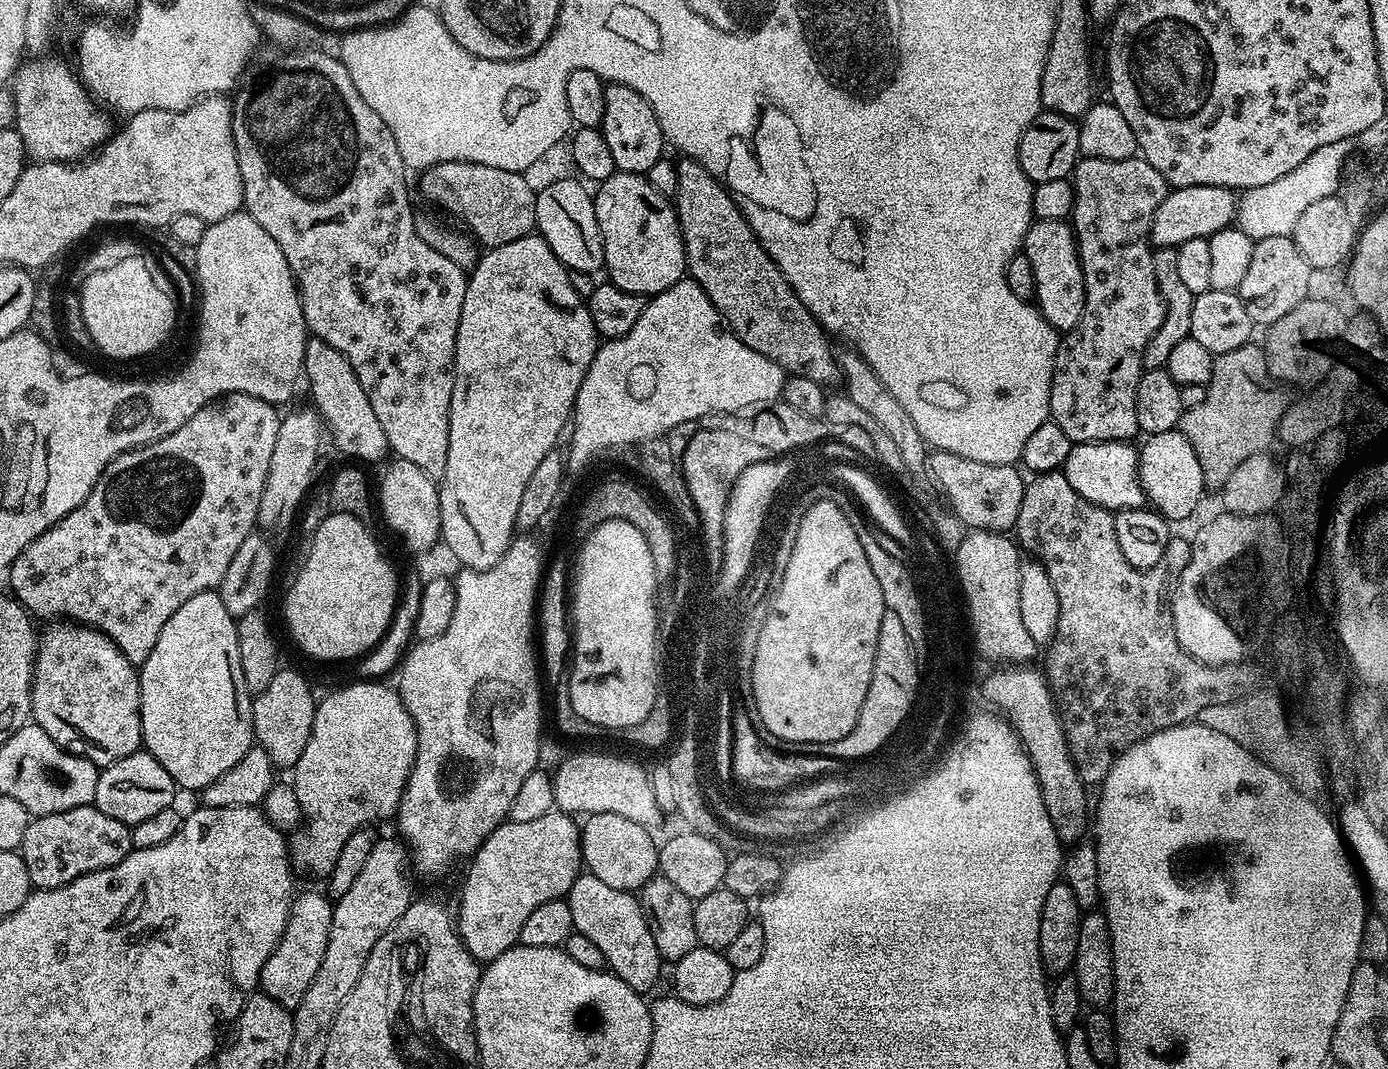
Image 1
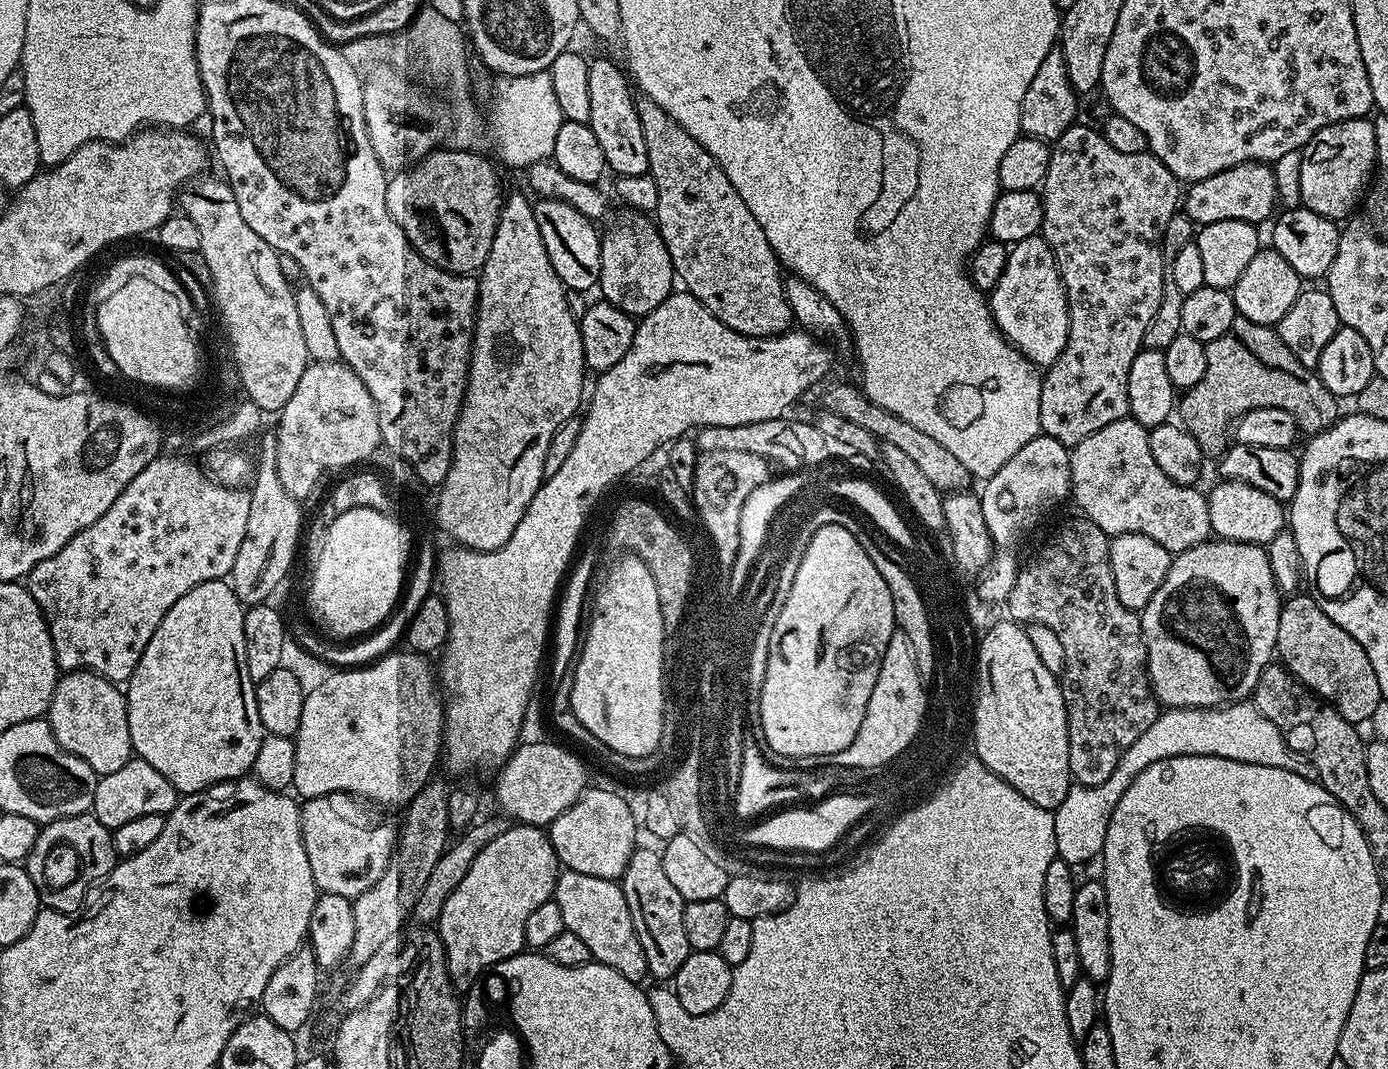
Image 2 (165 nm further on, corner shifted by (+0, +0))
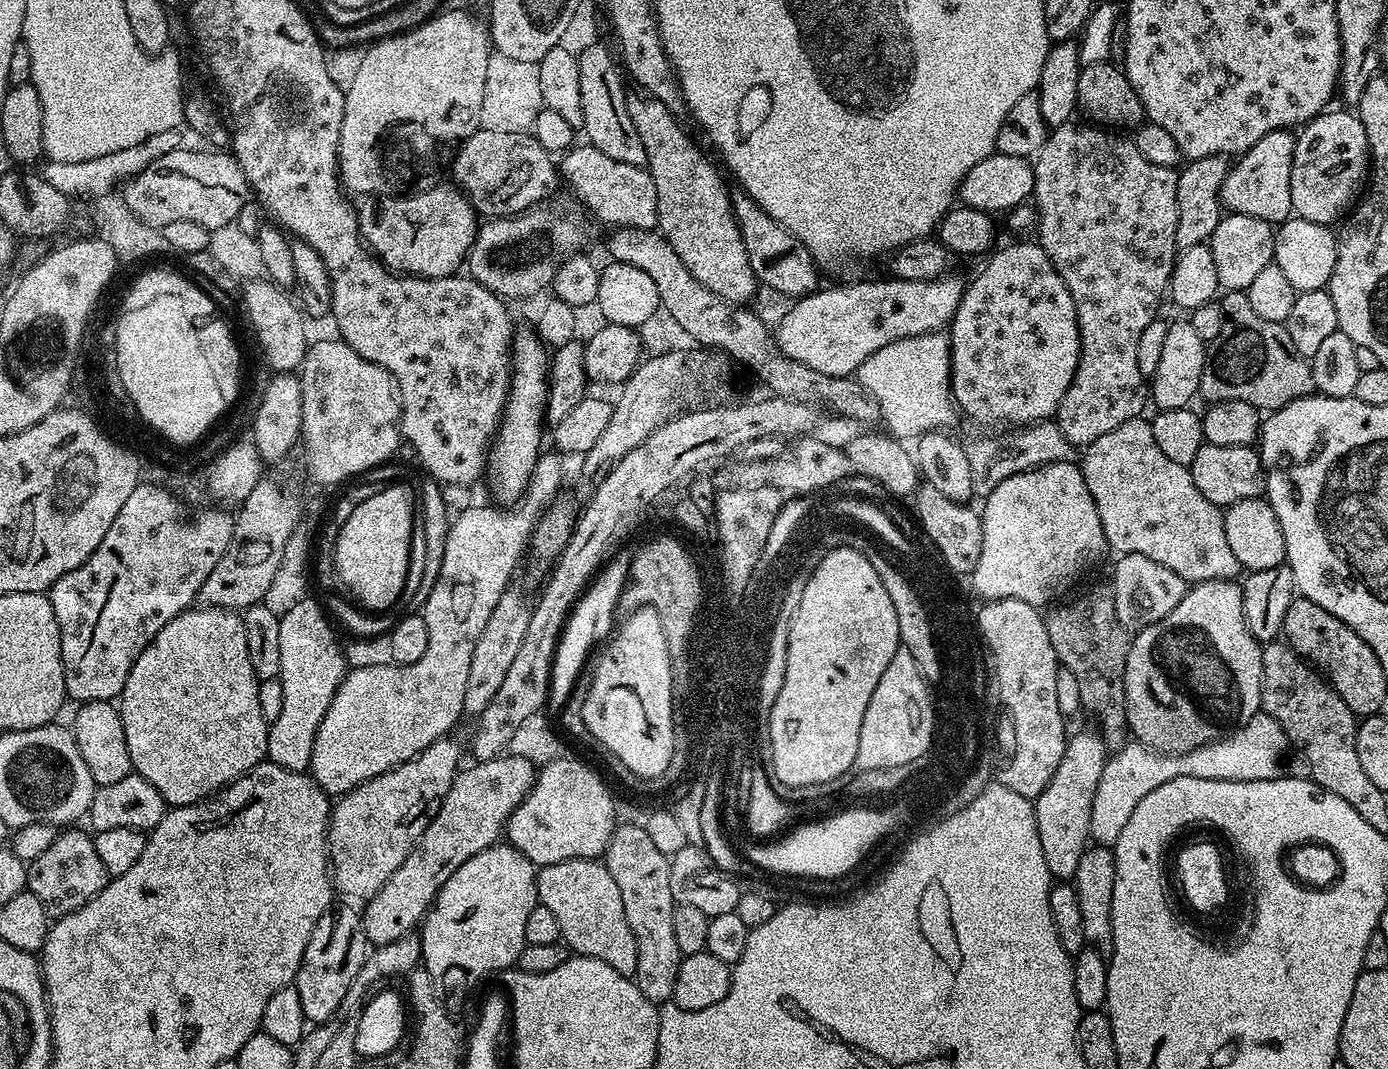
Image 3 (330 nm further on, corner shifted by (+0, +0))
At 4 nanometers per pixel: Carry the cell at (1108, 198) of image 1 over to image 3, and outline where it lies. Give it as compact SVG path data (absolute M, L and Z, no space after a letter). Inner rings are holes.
M1069 122L1049 131L1046 142L1040 147L1034 157L1034 228L1040 231L1038 243L1040 249L1050 258L1052 269L1060 275L1062 282L1070 290L1076 307L1078 330L1080 331L1080 361L1076 367L1074 378L1062 398L1054 417L1054 423L1060 427L1062 434L1073 446L1087 446L1093 444L1102 434L1110 434L1114 426L1122 426L1122 422L1135 420L1141 415L1146 404L1146 378L1142 370L1138 370L1138 338L1142 338L1142 330L1150 326L1152 320L1157 319L1156 303L1168 291L1168 280L1172 276L1172 267L1176 265L1178 249L1176 247L1176 231L1178 230L1178 175L1176 168L1154 166L1154 162L1146 162L1142 154L1138 154L1138 146L1127 135L1117 134L1112 130L1105 130L1100 126L1093 126L1088 122Z

